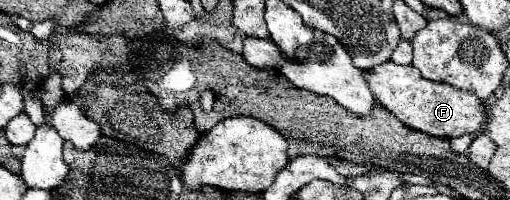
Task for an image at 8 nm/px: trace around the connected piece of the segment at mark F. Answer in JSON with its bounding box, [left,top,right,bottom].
[366,61,486,139]

